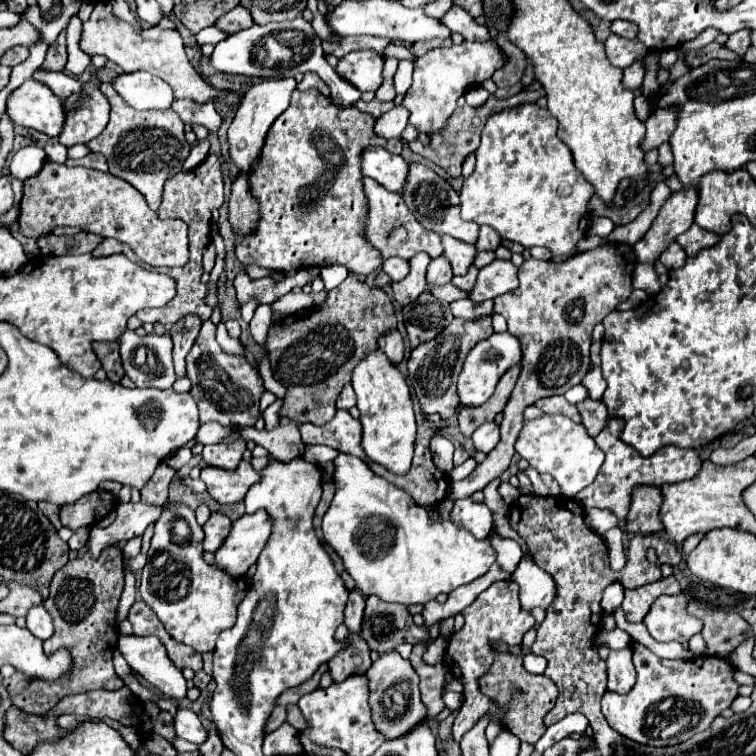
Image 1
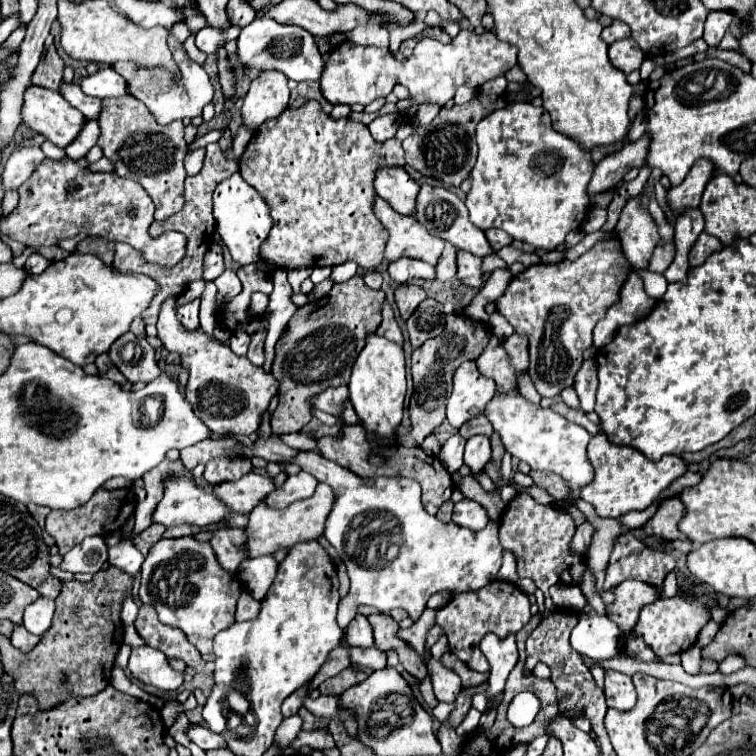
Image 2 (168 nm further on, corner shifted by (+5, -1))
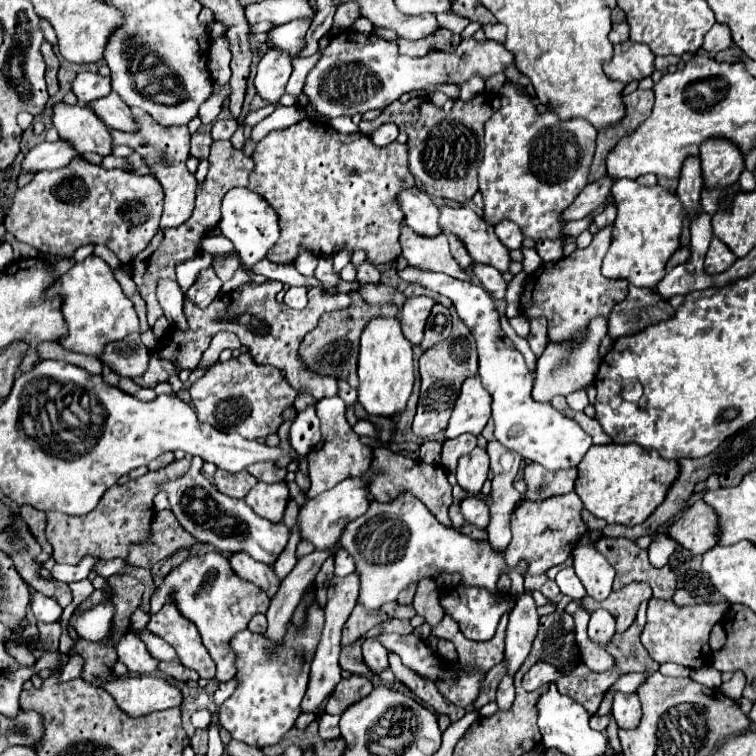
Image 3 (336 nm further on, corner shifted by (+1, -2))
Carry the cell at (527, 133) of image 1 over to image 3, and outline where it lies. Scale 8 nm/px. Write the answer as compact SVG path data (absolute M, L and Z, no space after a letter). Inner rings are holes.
M504 86L500 90L502 108L486 122L486 150L484 160L478 170L480 192L484 198L484 220L488 224L498 224L504 220L514 222L524 236L532 240L558 240L562 236L562 212L574 202L580 190L588 184L588 170L594 156L594 140L596 130L586 120L568 120L562 122L552 112L536 112L534 104L528 96L518 92L512 86Z

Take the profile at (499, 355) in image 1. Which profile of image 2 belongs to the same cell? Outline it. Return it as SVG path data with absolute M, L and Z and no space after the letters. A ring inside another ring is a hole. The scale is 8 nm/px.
M474 361L462 363L454 375L454 391L446 407L448 423L460 429L468 419L482 415L494 389L494 381L482 377Z

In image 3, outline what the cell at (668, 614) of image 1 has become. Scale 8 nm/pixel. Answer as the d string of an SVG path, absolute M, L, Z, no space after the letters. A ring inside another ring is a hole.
M648 600L648 620L642 630L642 646L658 662L676 662L688 668L700 668L710 662L712 650L708 646L708 634L716 622L720 622L728 610L728 602L722 604L696 604L696 606L676 606L672 600Z

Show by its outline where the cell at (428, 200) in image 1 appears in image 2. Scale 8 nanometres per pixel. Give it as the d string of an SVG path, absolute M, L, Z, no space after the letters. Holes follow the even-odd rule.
M422 185L420 187L420 193L418 193L418 199L416 199L416 213L414 217L432 233L432 235L438 235L442 237L444 241L452 243L454 247L462 249L462 251L468 251L472 255L478 255L478 257L486 257L492 251L486 235L482 229L474 227L474 223L470 223L468 219L468 209L464 205L464 201L460 201L452 191L448 189L442 189L442 187L430 187L430 185Z

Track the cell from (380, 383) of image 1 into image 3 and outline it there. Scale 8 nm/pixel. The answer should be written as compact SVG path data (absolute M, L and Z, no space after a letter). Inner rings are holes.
M374 318L364 328L360 338L360 358L358 358L358 402L366 414L402 414L414 384L412 368L412 344L404 338L400 322L396 318Z

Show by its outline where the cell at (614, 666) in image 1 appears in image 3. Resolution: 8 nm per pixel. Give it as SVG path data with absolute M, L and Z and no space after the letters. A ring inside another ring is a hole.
M614 692L612 714L614 714L620 728L636 728L640 716L642 716L638 694L636 692L632 692L632 694Z

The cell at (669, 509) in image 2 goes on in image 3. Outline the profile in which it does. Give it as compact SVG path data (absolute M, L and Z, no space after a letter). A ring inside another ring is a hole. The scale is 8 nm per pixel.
M698 500L668 526L668 534L692 554L704 554L716 544L716 522L714 510Z

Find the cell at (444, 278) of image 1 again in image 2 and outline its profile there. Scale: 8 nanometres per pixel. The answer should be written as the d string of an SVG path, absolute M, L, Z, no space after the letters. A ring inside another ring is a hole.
M446 243L444 253L442 253L442 257L440 257L438 265L436 265L436 279L438 281L448 281L448 279L452 279L456 275L456 271L458 271L458 267L456 267L456 251L458 249L454 245Z

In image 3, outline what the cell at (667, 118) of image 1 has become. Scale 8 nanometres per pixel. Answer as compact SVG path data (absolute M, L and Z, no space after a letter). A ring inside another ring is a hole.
M608 174L602 176L600 180L588 184L580 194L578 198L566 208L566 212L562 214L562 220L580 220L584 218L588 212L592 212L594 208L598 208L602 202L608 200L608 194L610 194L610 188L614 186L616 180L612 180Z

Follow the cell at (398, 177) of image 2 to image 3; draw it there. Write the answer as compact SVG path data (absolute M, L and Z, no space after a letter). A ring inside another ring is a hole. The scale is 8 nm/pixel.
M406 188L398 192L396 202L404 212L404 222L422 236L436 236L440 234L438 226L438 206L424 194L422 190Z

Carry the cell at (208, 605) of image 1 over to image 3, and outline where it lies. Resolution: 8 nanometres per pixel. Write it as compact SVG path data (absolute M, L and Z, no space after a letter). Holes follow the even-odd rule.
M208 552L204 556L188 556L180 566L172 568L158 588L154 590L150 598L150 612L158 612L162 606L174 600L176 608L184 618L196 624L202 644L210 652L212 660L216 662L216 678L218 680L232 680L234 678L234 654L230 652L230 636L244 630L248 626L248 620L256 612L266 612L270 598L268 594L254 586L248 580L242 580L234 574L230 568L228 558L224 558L220 552Z

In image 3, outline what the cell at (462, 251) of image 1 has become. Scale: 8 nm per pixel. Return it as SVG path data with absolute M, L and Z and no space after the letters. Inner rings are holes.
M474 262L472 264L472 274L480 280L482 288L488 290L492 298L496 298L496 300L504 298L504 294L506 294L506 280L502 278L502 274L496 268Z

